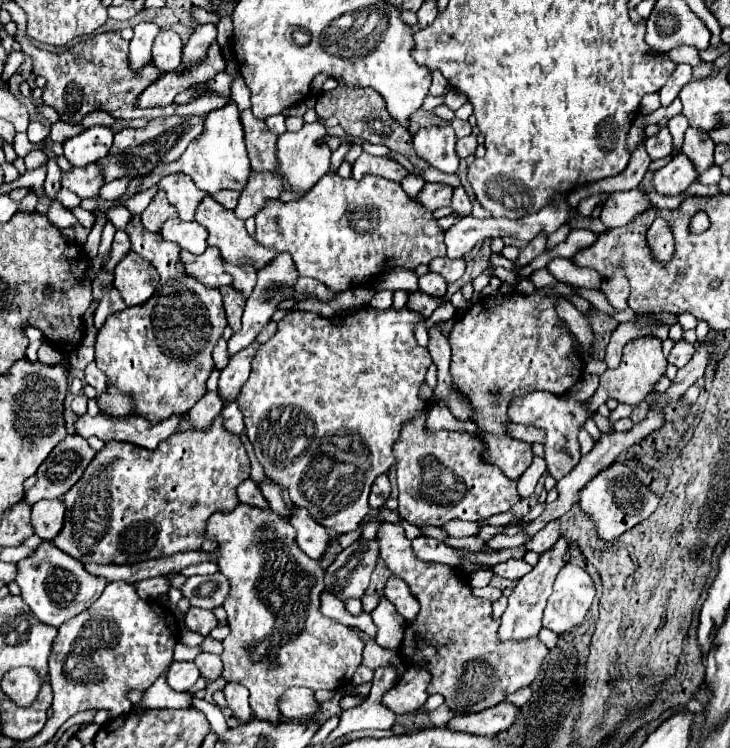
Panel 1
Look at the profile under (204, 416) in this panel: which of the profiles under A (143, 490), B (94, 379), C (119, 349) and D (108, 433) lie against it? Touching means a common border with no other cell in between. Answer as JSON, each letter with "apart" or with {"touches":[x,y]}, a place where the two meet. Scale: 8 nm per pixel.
{"A":{"touches":[201,429]},"B":"apart","C":{"touches":[195,402]},"D":{"touches":[180,424]}}

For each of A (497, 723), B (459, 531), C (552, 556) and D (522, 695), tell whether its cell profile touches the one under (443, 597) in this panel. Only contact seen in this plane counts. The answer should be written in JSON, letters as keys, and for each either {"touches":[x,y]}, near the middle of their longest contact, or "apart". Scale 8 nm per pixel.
{"A":{"touches":[481,710]},"B":"apart","C":{"touches":[511,639]},"D":{"touches":[516,691]}}

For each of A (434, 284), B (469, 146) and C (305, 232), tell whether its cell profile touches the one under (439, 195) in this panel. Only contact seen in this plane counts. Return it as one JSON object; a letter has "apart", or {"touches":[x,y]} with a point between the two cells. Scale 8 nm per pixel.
{"A":"apart","B":"apart","C":{"touches":[422,205]}}

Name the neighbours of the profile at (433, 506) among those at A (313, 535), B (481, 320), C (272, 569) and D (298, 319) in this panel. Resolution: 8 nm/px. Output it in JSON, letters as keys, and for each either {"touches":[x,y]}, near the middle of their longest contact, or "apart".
{"A":"apart","B":{"touches":[491,463]},"C":"apart","D":{"touches":[401,432]}}

